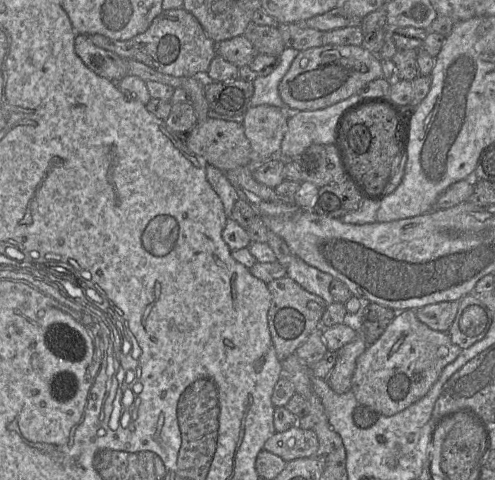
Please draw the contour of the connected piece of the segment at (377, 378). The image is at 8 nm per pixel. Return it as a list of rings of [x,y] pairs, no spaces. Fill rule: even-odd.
[[[404,310],[397,312],[395,317],[386,327],[381,336],[374,343],[368,344],[365,351],[357,358],[355,371],[351,381],[350,391],[354,394],[356,400],[360,405],[364,405],[371,408],[378,415],[392,416],[404,410],[411,404],[417,402],[419,399],[421,399],[429,391],[429,389],[436,383],[444,367],[449,363],[453,362],[461,353],[461,351],[462,351],[461,347],[459,347],[458,345],[454,344],[451,341],[451,338],[447,331],[437,331],[431,329],[429,326],[422,323],[416,317],[414,310]]]

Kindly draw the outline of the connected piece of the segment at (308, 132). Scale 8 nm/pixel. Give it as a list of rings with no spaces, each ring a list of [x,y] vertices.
[[[357,93],[329,107],[290,116],[279,155],[292,160],[313,144],[333,144],[343,114],[362,97]]]

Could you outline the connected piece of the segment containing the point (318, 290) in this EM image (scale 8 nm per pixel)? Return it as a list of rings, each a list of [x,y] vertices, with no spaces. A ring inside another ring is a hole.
[[[294,255],[294,259],[287,266],[287,277],[293,279],[308,292],[321,297],[326,303],[334,301],[329,286],[334,277],[313,266]]]

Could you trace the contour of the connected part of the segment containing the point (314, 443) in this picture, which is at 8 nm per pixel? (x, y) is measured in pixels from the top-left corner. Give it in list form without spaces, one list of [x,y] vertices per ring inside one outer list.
[[[293,426],[273,434],[265,442],[263,449],[289,462],[297,458],[316,456],[319,443],[313,430]]]

